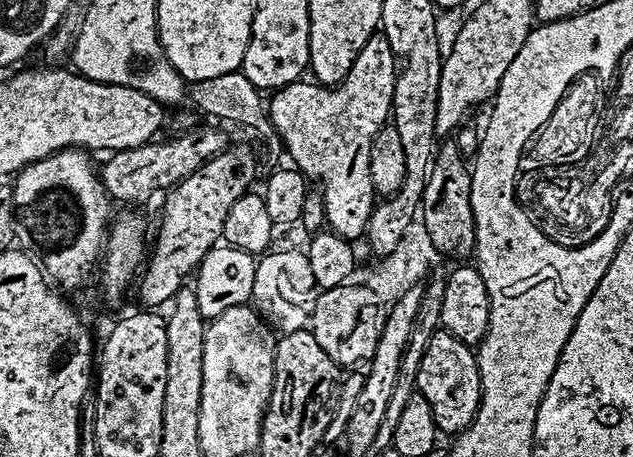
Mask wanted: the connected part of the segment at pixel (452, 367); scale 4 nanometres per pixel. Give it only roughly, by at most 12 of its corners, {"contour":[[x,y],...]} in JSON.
{"contour":[[444,330],[428,341],[417,394],[439,432],[461,433],[482,400],[478,356]]}

